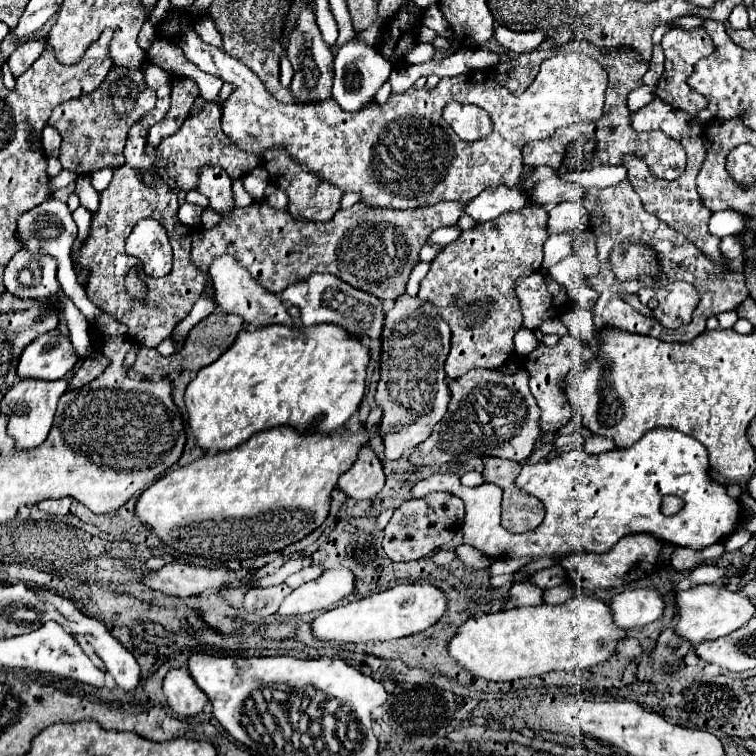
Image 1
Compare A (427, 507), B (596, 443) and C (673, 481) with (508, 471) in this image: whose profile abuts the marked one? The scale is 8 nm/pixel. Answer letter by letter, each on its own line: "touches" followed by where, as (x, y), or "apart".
A: apart
B: apart
C: touches (495, 484)

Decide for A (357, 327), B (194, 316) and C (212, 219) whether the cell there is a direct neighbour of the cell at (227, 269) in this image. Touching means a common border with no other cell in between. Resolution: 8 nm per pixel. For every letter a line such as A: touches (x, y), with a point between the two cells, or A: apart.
A: touches (282, 299)
B: touches (215, 300)
C: apart

